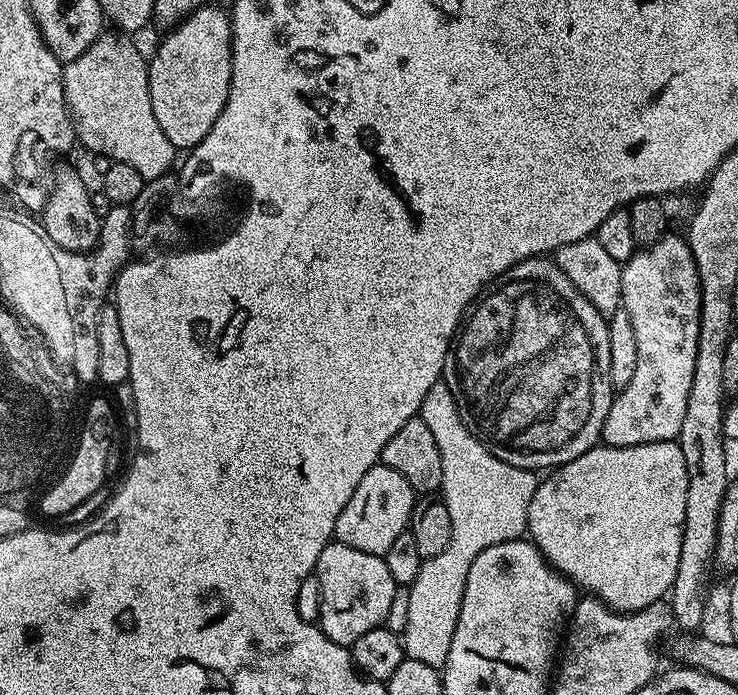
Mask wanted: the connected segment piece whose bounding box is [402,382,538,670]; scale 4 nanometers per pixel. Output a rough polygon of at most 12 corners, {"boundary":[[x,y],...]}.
{"boundary":[[454,394],[418,419],[442,454],[450,546],[407,585],[407,659],[440,670],[466,574],[527,533],[535,471],[490,454]]}

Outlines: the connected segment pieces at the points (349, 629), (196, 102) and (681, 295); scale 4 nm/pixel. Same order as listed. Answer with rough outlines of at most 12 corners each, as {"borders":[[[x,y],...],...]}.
{"borders":[[[333,542],[314,575],[318,626],[351,646],[392,612],[382,556]],[[193,10],[148,60],[162,134],[191,150],[230,94],[232,17]],[[683,235],[622,265],[638,367],[600,431],[676,440],[698,358],[700,279]]]}

